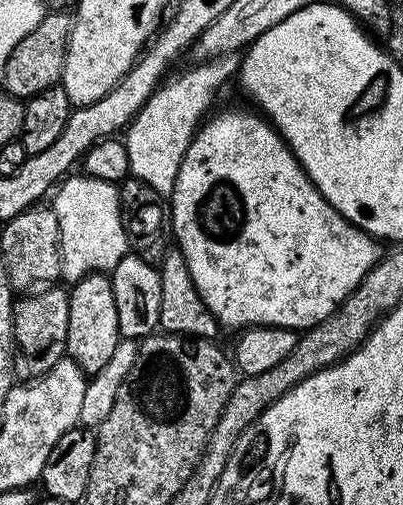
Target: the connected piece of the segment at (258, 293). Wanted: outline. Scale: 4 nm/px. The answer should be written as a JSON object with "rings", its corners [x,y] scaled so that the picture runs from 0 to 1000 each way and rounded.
{"rings":[[[558,222],[551,230],[521,228],[489,255],[459,311],[452,313],[442,356],[434,360],[424,386],[424,459],[434,469],[437,489],[459,505],[459,517],[474,535],[474,550],[504,598],[519,608],[524,622],[551,651],[605,653],[653,646],[730,653],[779,650],[784,642],[826,624],[826,616],[896,564],[901,550],[935,525],[950,499],[948,493],[935,493],[943,491],[938,477],[908,463],[901,453],[883,451],[866,438],[854,436],[816,406],[811,392],[801,392],[797,378],[779,368],[772,352],[752,337],[752,329],[732,313],[732,305],[717,295],[707,275],[692,267],[655,228],[628,222]]]}

